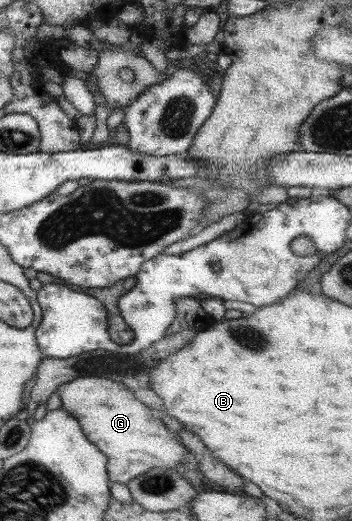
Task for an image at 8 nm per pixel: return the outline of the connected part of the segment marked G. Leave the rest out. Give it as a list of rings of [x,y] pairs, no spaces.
[[[85,376],[61,383],[55,392],[60,399],[60,407],[77,420],[87,441],[90,441],[106,457],[106,475],[111,483],[126,484],[129,480],[155,467],[175,470],[177,463],[181,463],[183,457],[189,453],[181,442],[177,442],[177,436],[167,431],[161,421],[153,419],[151,410],[146,404],[139,403],[133,392],[123,384],[101,377]]]

